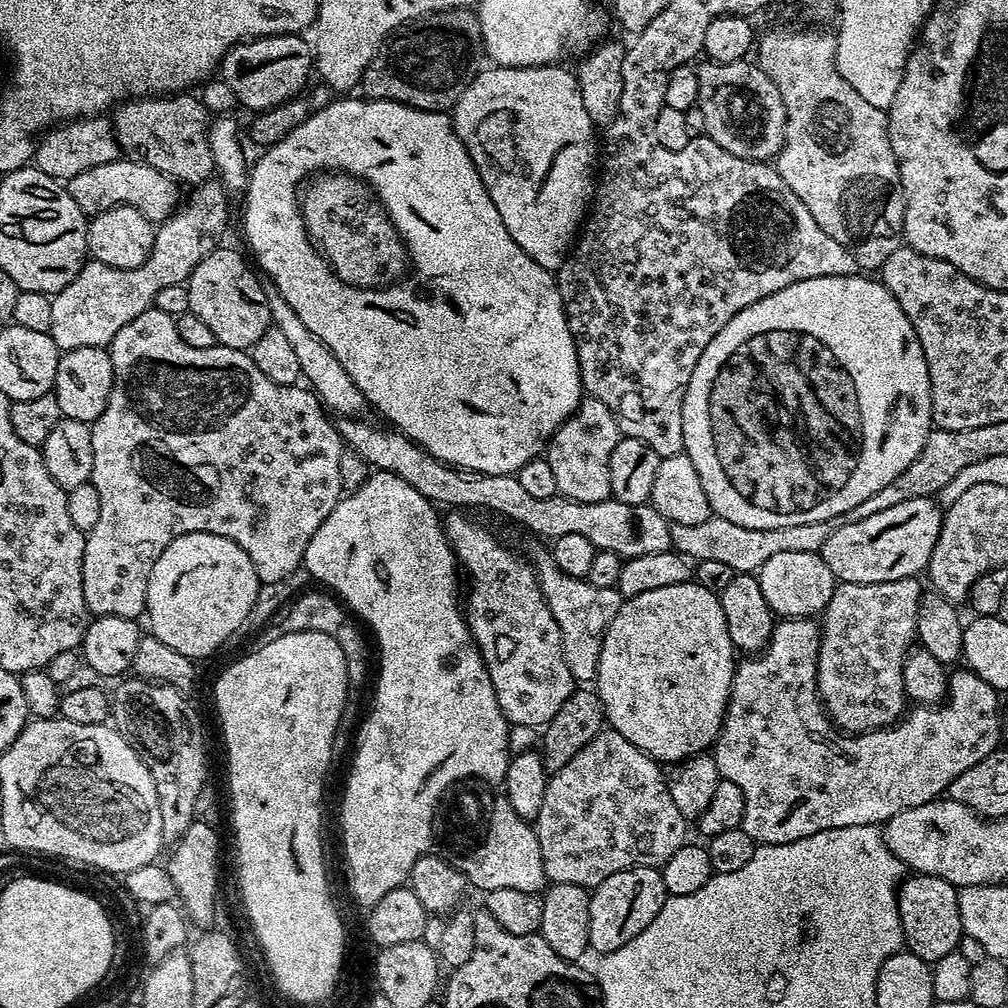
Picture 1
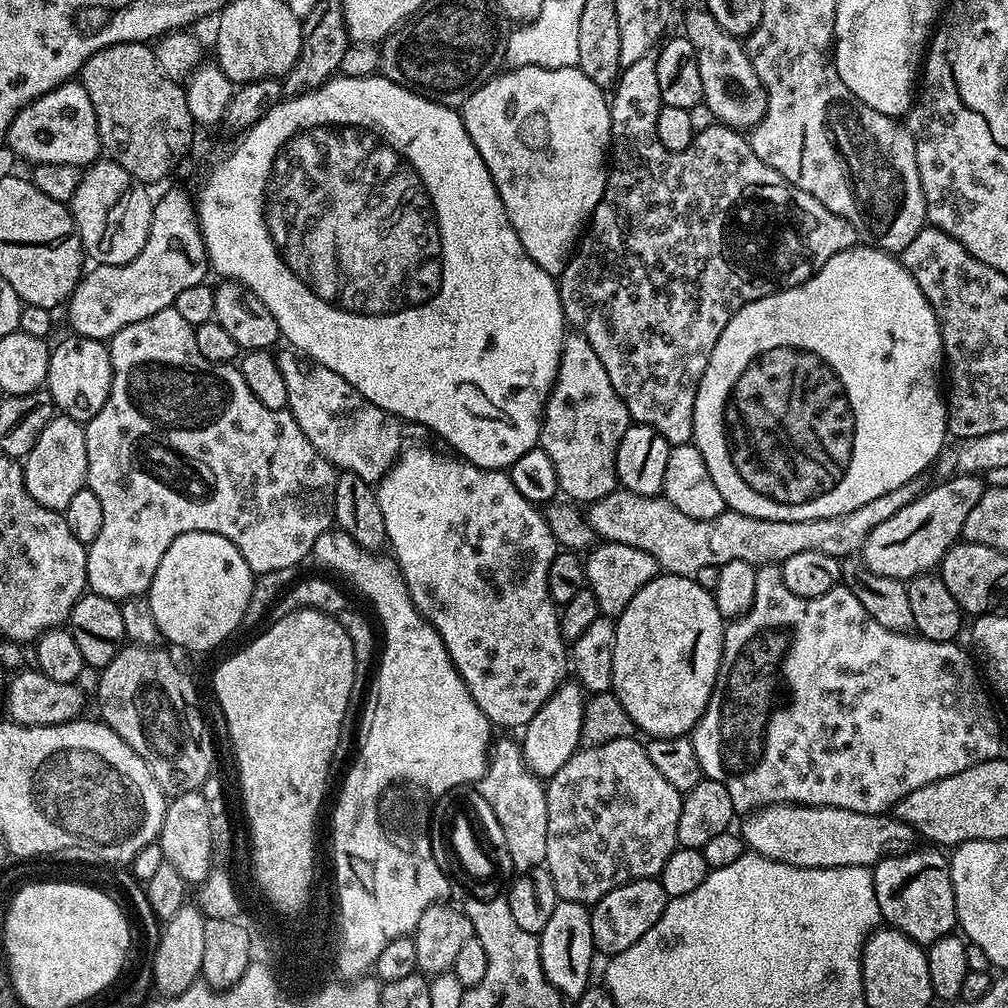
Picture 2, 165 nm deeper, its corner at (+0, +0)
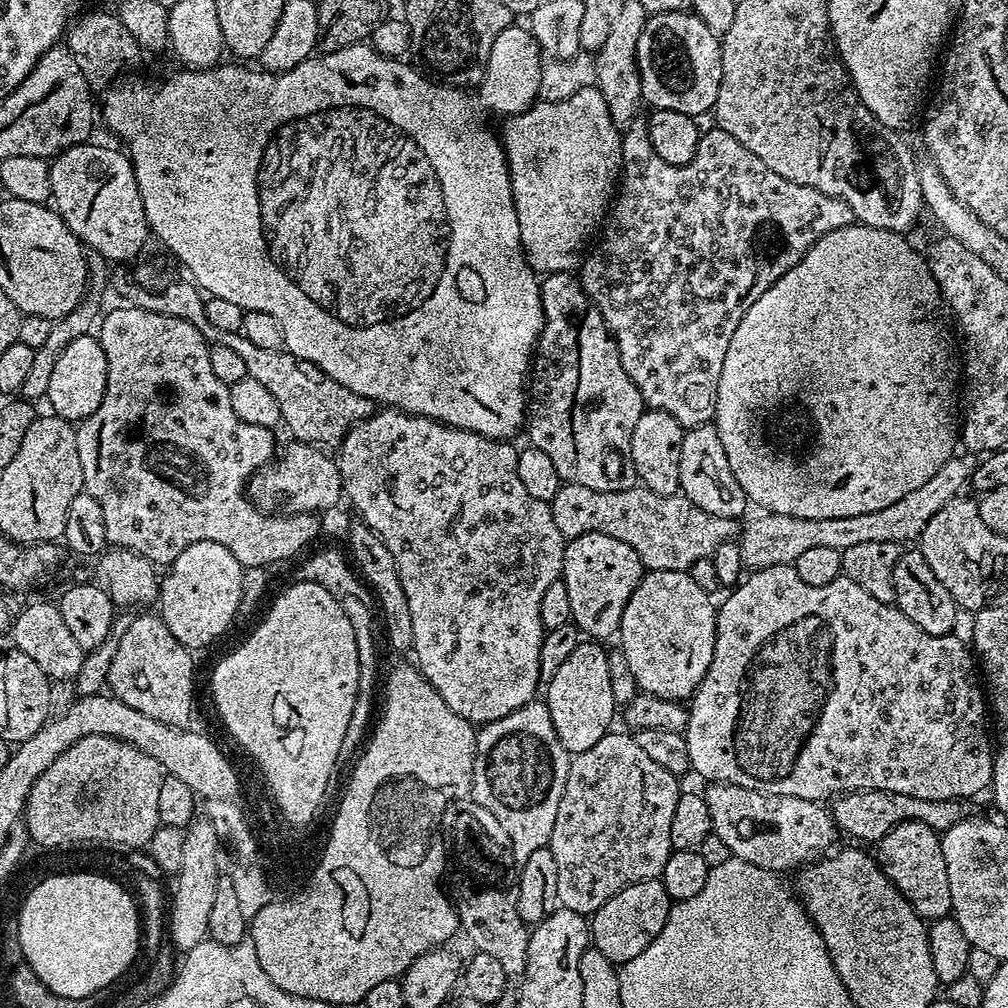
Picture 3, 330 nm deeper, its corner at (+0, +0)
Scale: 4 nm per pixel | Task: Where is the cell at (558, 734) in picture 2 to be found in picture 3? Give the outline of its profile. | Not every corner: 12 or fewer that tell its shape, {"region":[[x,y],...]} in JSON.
{"region":[[581,642],[546,684],[569,754],[607,736],[618,712],[608,652]]}

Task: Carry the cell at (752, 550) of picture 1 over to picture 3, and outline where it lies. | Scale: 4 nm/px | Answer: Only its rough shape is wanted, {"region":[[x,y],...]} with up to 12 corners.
{"region":[[561,483],[565,538],[610,534],[645,569],[687,572],[735,541],[739,519],[643,486]]}

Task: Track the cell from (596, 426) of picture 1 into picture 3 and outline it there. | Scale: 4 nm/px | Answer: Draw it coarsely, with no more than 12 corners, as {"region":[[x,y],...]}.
{"region":[[572,272],[543,277],[531,447],[565,484],[637,487],[646,405]]}

